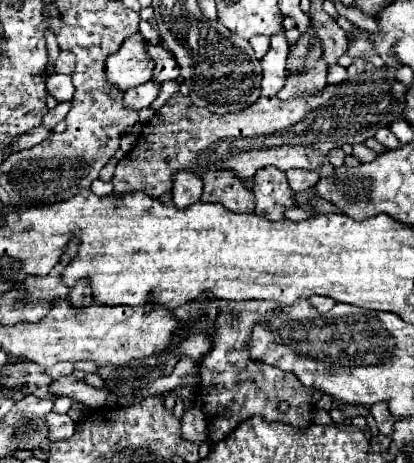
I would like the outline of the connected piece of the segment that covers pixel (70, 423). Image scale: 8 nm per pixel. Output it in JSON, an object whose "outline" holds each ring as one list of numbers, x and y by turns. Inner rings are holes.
{"outline":[[48,414,48,426,50,426,50,432,48,432,48,440,56,442,56,440,68,440,72,438,74,434,74,420,68,416,68,414]]}

